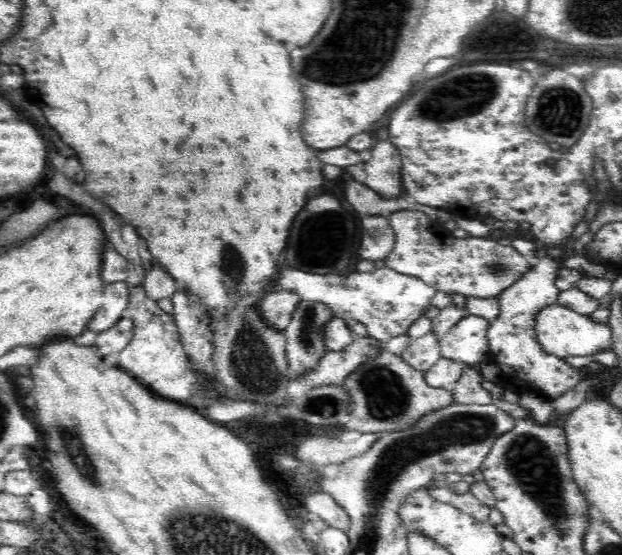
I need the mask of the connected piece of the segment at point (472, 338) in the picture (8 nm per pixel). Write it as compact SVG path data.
M479 315L464 316L451 330L438 337L442 356L467 365L488 360L489 322Z

